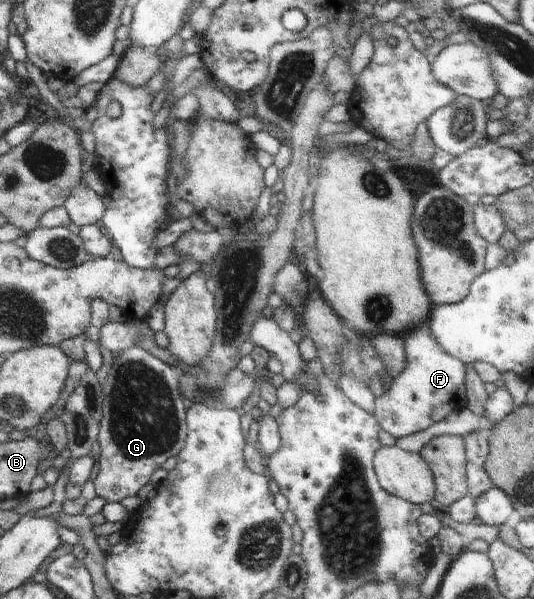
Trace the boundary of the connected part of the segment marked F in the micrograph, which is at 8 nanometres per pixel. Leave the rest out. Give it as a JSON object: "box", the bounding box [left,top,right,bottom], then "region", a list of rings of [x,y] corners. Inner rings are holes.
{"box":[374,321,469,438],"region":[[[424,321],[418,327],[404,337],[404,349],[408,353],[405,368],[386,386],[385,394],[375,399],[374,417],[384,431],[396,438],[424,431],[451,412],[469,406],[465,390],[466,364],[441,351],[430,333],[429,322]]]}

